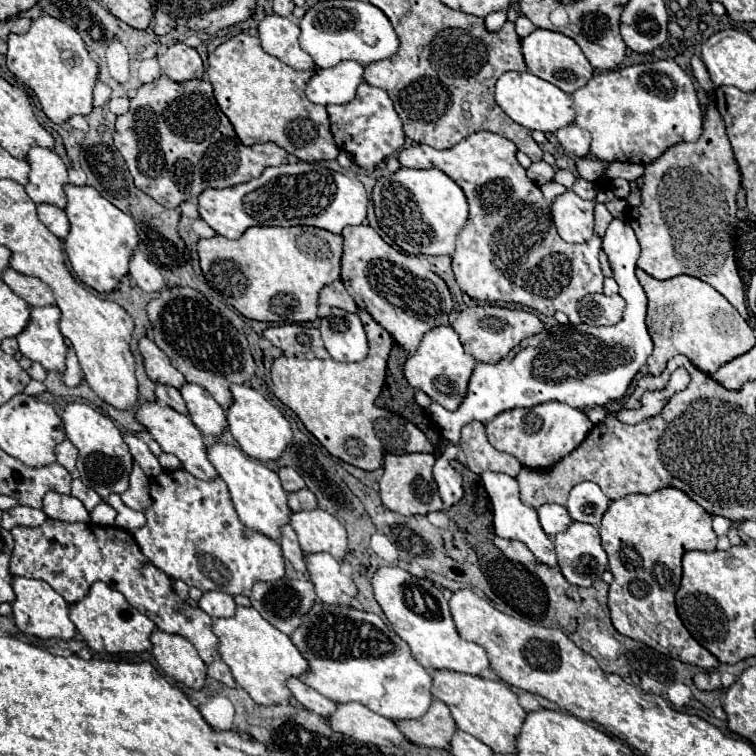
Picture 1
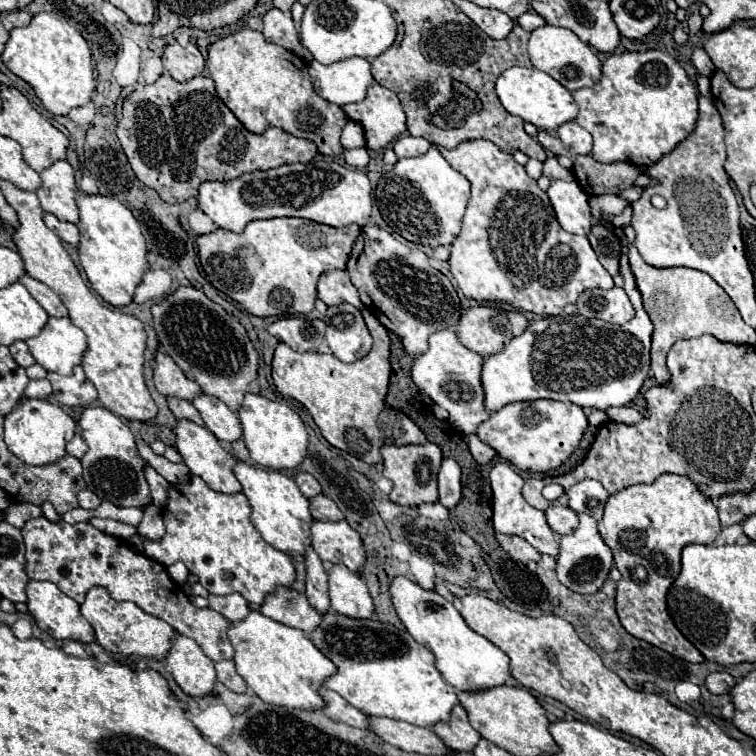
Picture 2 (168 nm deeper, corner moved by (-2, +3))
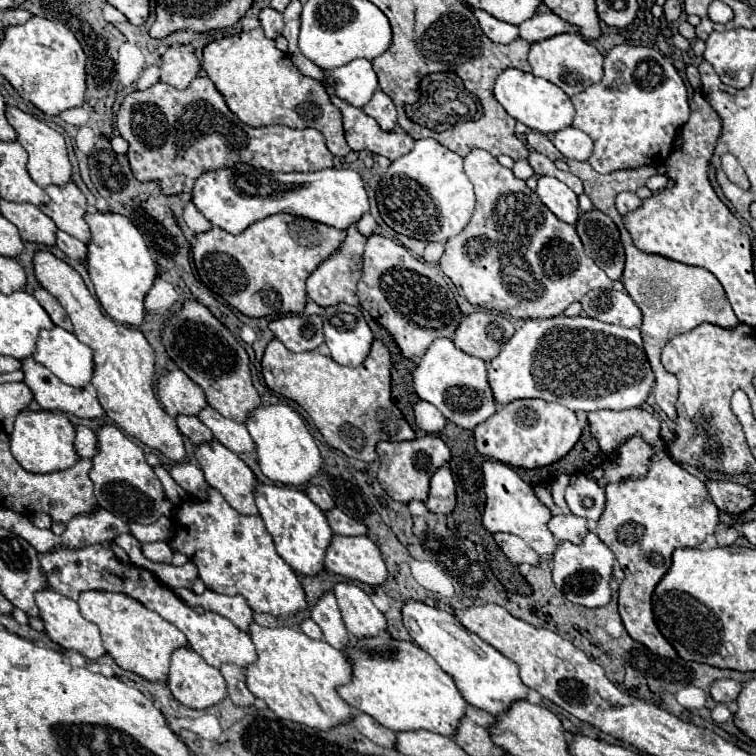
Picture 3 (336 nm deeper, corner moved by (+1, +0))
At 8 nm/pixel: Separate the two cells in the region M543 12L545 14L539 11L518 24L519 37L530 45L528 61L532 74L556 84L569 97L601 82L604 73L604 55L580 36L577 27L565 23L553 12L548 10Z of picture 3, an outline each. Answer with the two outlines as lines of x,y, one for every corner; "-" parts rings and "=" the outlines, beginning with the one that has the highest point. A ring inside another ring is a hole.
543,10
543,12
545,14
541,14
542,11
539,11
533,14
531,18
523,21
523,23
518,24
519,37
529,42
529,45
565,32
580,35
577,27
565,23
562,18
559,18
553,12
548,10
=
571,32
557,34
531,44
528,61
534,76
545,78
552,84
556,84
569,97
583,92
603,79
604,55
583,37

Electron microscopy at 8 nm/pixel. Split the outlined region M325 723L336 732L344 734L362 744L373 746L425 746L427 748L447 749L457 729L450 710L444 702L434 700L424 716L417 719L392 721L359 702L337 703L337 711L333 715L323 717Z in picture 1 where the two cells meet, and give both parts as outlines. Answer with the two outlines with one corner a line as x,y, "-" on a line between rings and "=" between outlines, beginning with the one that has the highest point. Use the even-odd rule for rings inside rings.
434,700
424,716
394,721
396,728
409,740
410,746
447,749
457,729
450,710
444,702
=
359,702
337,703
337,711
323,719
336,732
365,745
410,746
394,721
372,712

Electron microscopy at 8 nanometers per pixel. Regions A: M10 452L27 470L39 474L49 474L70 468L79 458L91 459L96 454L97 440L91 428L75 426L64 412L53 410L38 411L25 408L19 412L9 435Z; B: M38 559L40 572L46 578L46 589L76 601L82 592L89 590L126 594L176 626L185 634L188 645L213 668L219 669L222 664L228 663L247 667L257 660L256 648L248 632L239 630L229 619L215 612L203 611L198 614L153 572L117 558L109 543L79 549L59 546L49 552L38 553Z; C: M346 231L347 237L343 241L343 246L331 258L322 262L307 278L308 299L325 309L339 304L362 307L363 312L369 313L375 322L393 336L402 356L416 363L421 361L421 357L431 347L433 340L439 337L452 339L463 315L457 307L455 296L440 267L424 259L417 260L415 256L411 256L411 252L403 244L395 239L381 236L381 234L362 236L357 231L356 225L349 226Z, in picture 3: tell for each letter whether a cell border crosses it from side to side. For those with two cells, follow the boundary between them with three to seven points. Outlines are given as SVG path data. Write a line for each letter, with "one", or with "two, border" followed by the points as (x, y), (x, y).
A: two, border (75, 426), (73, 447), (79, 457)
B: one
C: two, border (367, 237), (361, 257), (360, 276), (355, 285), (355, 293), (360, 306)

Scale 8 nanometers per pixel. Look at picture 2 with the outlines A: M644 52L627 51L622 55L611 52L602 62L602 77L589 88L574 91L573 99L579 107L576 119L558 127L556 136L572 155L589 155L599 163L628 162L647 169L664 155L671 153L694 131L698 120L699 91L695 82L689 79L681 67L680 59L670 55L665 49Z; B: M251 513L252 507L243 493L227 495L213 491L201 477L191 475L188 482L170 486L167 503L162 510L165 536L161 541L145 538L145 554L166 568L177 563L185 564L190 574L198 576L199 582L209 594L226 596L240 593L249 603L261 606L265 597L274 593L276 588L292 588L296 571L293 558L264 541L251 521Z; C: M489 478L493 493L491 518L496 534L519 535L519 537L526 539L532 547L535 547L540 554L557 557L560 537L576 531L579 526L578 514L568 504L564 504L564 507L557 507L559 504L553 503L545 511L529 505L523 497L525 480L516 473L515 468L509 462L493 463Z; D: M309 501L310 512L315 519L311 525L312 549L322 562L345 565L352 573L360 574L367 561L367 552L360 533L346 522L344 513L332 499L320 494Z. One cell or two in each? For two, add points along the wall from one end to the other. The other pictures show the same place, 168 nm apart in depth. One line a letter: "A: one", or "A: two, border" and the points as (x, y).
A: two, border (572, 120), (577, 122), (591, 135), (591, 153)
B: one
C: two, border (545, 511), (547, 525), (559, 537)
D: two, border (315, 520), (330, 521), (344, 520)

